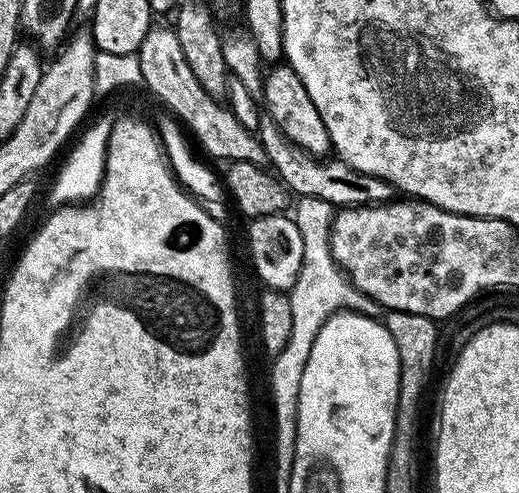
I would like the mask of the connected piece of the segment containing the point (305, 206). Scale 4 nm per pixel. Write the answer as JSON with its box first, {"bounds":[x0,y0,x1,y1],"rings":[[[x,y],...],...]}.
{"bounds":[271,196,382,475],"rings":[[[303,196],[294,203],[294,218],[298,225],[298,233],[302,233],[302,263],[298,269],[298,277],[294,281],[291,291],[287,292],[290,301],[290,317],[294,320],[290,324],[290,341],[286,341],[286,349],[282,349],[271,360],[272,362],[272,406],[271,418],[280,415],[280,453],[274,457],[274,475],[284,475],[284,471],[292,471],[292,458],[296,452],[296,418],[298,417],[298,389],[302,389],[302,371],[306,369],[306,361],[310,357],[310,349],[314,345],[314,337],[326,325],[331,315],[351,309],[357,315],[376,317],[381,314],[382,308],[369,295],[363,295],[352,284],[352,280],[341,271],[340,266],[332,256],[332,216],[334,207],[325,200],[316,196]]]}

